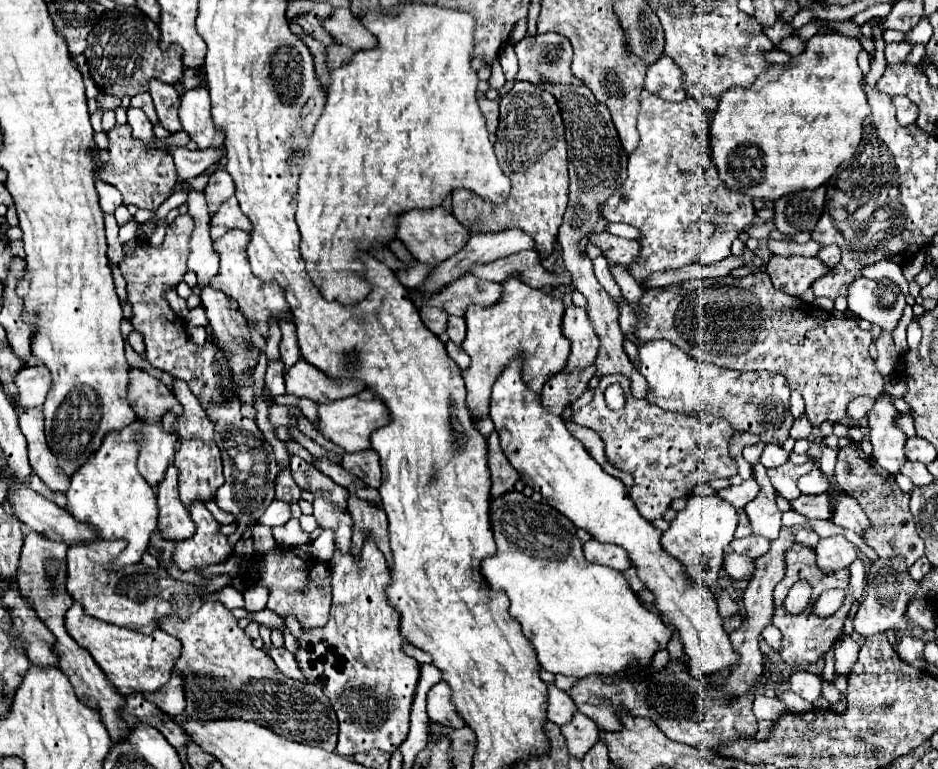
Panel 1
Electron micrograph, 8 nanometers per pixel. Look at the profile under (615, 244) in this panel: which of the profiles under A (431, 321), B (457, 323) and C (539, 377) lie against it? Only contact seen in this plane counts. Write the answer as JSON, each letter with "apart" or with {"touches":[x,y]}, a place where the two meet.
{"A":"apart","B":"apart","C":"apart"}

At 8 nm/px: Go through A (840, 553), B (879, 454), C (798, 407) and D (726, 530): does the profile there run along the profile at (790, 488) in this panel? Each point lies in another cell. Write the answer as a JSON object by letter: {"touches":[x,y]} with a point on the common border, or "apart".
{"A":"apart","B":"apart","C":"apart","D":"apart"}

